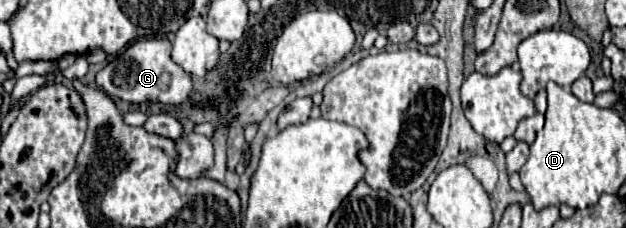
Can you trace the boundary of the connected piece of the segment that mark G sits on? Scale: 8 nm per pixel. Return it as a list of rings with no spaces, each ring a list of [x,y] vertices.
[[[139,38],[97,72],[97,86],[111,98],[121,98],[131,104],[161,102],[179,106],[193,90],[191,76],[171,60],[171,42],[167,38]]]

